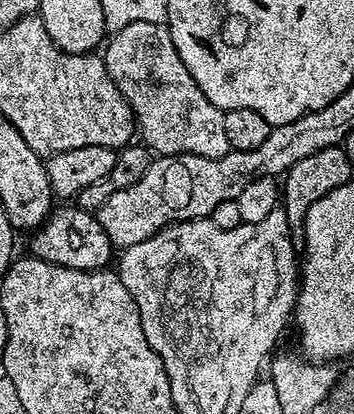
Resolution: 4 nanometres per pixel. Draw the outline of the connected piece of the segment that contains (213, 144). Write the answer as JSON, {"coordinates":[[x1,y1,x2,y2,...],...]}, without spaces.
{"coordinates":[[136,22,113,33,110,39,112,40,102,56,106,69,134,109,139,135,153,153,163,156,190,153,198,157,220,158,231,151,225,135,224,112,208,101,192,74,188,73,166,24]]}

